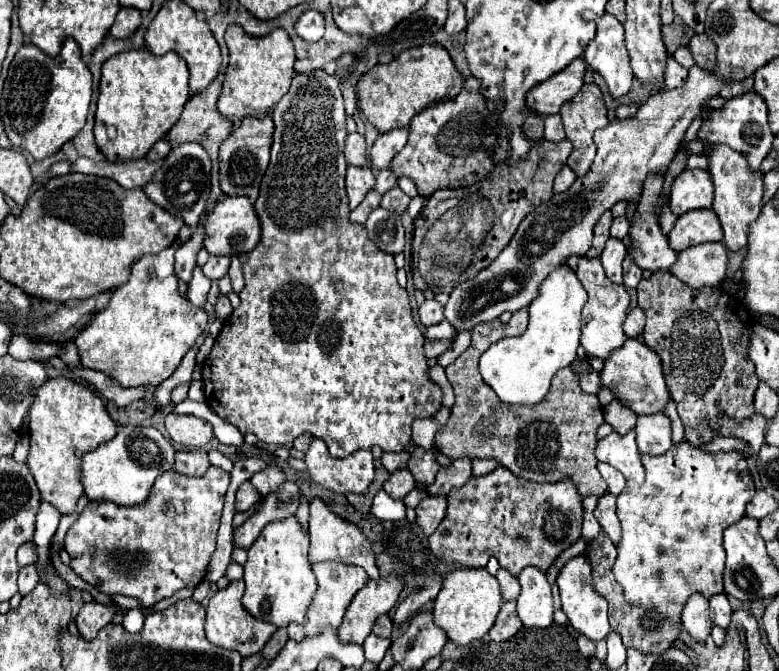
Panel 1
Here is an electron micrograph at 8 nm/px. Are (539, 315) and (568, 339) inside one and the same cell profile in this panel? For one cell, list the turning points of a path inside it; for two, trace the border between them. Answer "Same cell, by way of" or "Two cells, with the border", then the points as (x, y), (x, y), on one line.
Same cell, by way of (554, 327)

